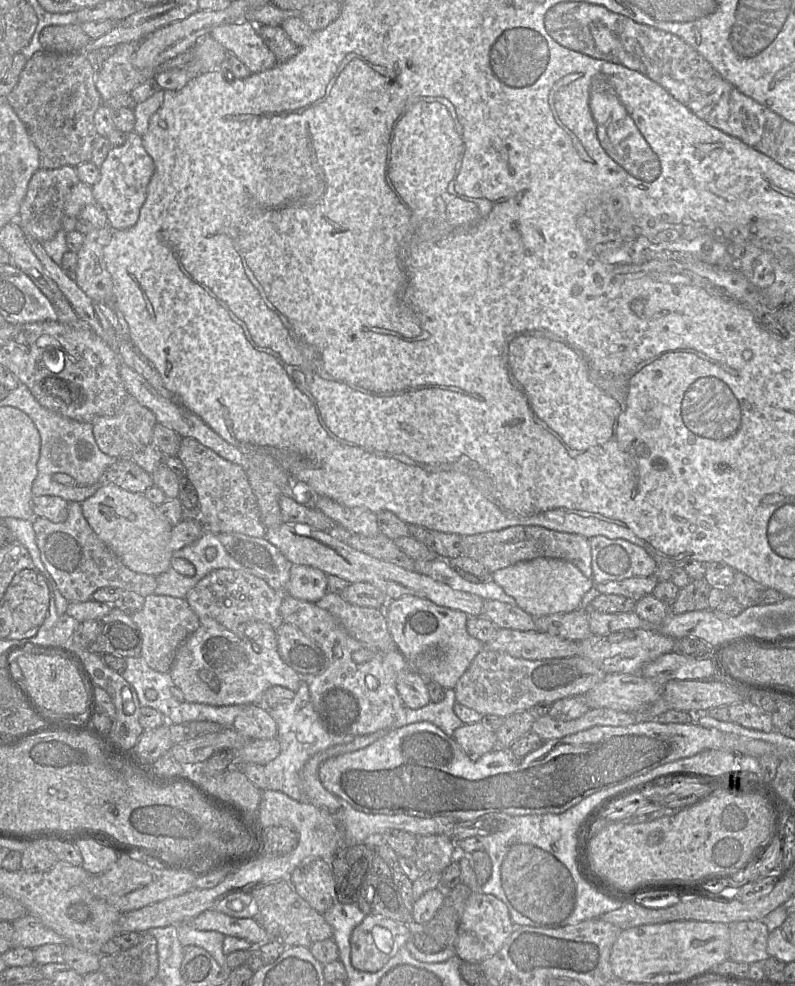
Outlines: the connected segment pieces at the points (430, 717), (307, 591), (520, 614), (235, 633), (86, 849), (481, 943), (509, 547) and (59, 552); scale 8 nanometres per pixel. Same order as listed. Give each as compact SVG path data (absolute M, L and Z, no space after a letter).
M445 689L445 698L438 703L430 702L419 709L404 706L400 710L400 717L396 719L392 728L374 732L375 738L380 739L393 729L398 729L408 724L428 721L440 728L446 735L452 737L454 731L463 725L463 722L454 712L456 702L455 690Z
M293 564L287 594L300 600L317 603L327 593L327 574L310 566Z
M485 600L481 616L492 621L499 629L535 631L534 617L517 605Z
M200 619L200 627L190 634L177 649L174 661L169 670L169 674L174 683L172 688L173 695L181 702L204 703L213 706L227 706L234 704L258 704L263 698L264 693L273 686L282 686L296 692L301 683L301 675L288 666L278 652L277 629L261 621L248 621L239 625L236 629L227 629L214 619Z
M83 839L76 844L83 858L82 867L92 873L101 874L114 864L119 853L110 846L100 844L92 839Z
M473 890L459 922L455 954L461 961L480 963L496 954L514 929L515 924L511 920L509 909L502 900L492 894Z
M511 526L499 531L462 537L462 555L460 556L480 562L491 573L535 558L558 558L573 563L587 578L593 578L589 539L579 534L558 532L541 526Z
M68 502L68 518L64 522L35 517L32 523L42 562L69 602L91 600L96 590L108 586L133 591L143 597L155 594L156 576L134 572L125 566L91 528L80 502Z

